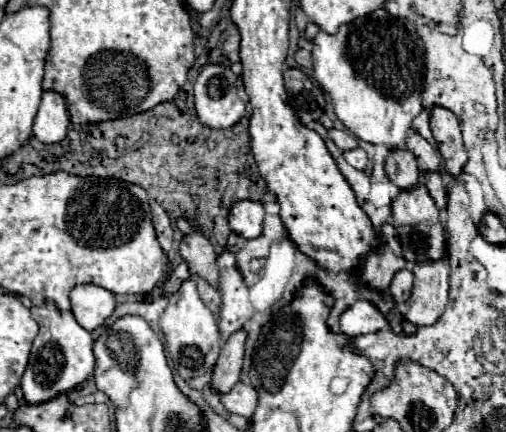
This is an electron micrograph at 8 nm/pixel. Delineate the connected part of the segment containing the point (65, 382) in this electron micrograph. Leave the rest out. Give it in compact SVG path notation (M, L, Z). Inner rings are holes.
M45 302L43 306L33 306L31 316L39 324L39 334L33 342L31 358L21 378L21 388L29 404L41 404L73 390L83 380L93 376L95 368L93 336L83 326L79 326L79 322L71 312L57 310L53 302Z

